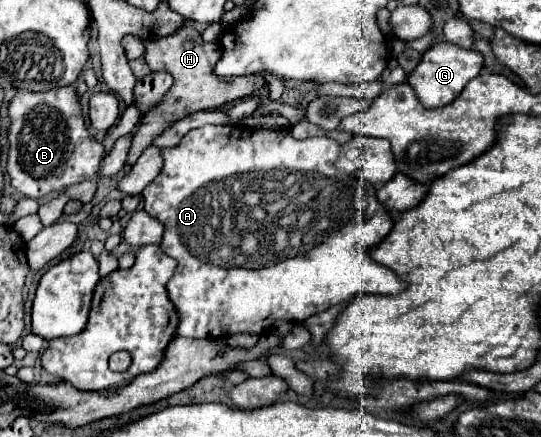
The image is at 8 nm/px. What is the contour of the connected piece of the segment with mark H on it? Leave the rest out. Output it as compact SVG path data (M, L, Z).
M182 25L178 31L174 31L168 37L160 37L160 39L146 39L144 41L144 59L146 65L150 67L150 71L166 71L174 77L174 85L172 89L166 93L164 101L152 109L142 125L136 129L130 153L128 153L128 161L130 165L136 163L136 159L140 157L140 153L152 143L152 139L164 131L172 121L178 121L190 113L196 111L204 111L204 109L218 109L224 103L230 101L238 101L244 99L256 91L262 89L262 85L266 83L262 75L244 75L244 77L218 77L214 73L214 61L218 61L218 43L204 43L200 33L190 27L190 25Z

